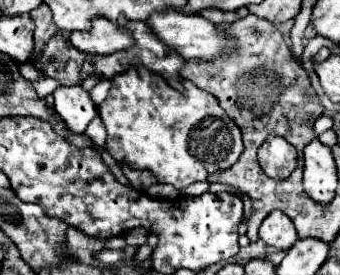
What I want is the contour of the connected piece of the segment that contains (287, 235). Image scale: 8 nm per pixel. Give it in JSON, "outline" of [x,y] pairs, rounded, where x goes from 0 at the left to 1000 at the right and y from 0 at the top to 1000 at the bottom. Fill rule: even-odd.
{"outline":[[[806,764],[800,778],[788,778],[776,793],[759,851],[788,895],[800,895],[812,909],[847,909],[876,873],[859,800],[835,771],[818,771],[818,764]]]}

